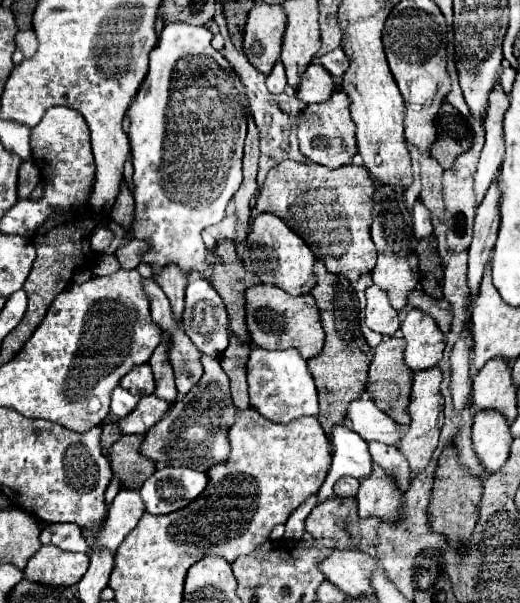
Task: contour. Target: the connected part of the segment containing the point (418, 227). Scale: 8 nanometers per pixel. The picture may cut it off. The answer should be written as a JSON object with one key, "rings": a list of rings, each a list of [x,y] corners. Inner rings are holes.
{"rings":[[[415,203],[415,209],[413,209],[413,233],[415,233],[417,239],[429,237],[433,233],[429,211],[427,211],[427,207],[423,203]]]}

